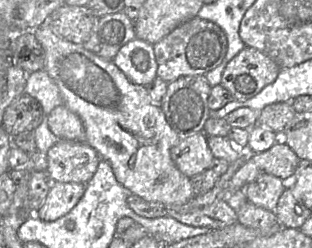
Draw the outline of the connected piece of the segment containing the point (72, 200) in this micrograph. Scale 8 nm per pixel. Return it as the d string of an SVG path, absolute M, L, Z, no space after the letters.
M52 182L39 210L34 213L43 221L55 221L69 213L84 195L86 184Z

